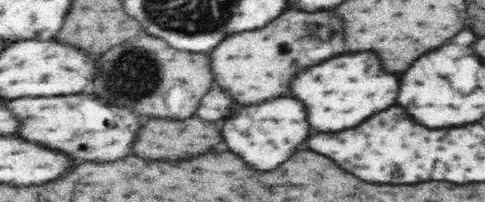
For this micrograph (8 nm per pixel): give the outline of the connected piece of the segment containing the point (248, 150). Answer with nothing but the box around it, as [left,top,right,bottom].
[222,97,310,171]

